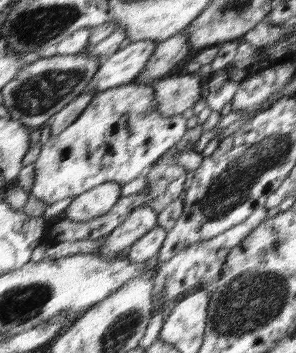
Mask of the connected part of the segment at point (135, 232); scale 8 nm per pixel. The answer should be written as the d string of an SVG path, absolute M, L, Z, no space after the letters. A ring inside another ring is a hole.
M141 205L132 210L121 224L107 234L105 241L95 252L101 257L117 258L121 250L131 248L141 237L148 234L153 226L157 226L157 212L152 206ZM117 254L117 256L113 256Z

